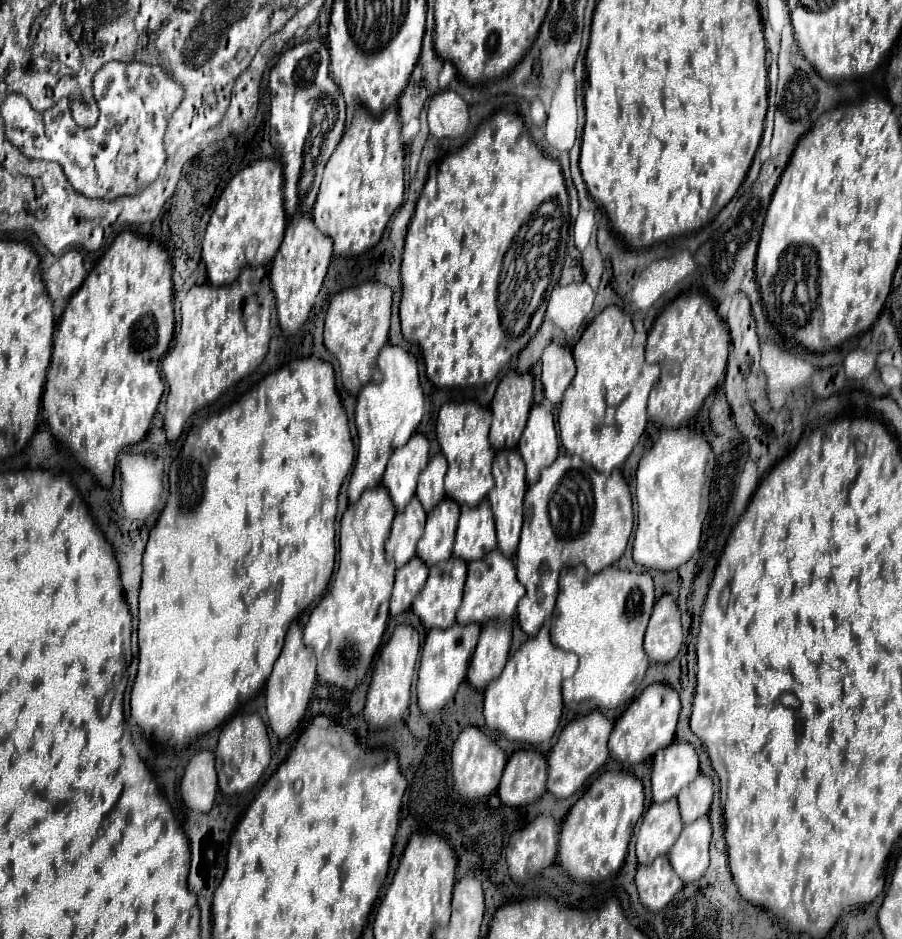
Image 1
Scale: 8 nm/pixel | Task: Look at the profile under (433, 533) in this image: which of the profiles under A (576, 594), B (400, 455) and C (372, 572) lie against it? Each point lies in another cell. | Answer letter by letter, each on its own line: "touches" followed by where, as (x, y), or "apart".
A: apart
B: apart
C: apart

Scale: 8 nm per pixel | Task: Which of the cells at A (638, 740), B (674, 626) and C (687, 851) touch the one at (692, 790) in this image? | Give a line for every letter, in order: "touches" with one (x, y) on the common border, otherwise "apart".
A: apart
B: apart
C: touches (696, 819)

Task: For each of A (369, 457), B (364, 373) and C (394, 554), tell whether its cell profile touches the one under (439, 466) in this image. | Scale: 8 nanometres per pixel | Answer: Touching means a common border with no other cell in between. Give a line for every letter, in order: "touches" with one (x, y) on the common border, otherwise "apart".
A: apart
B: apart
C: touches (421, 503)

